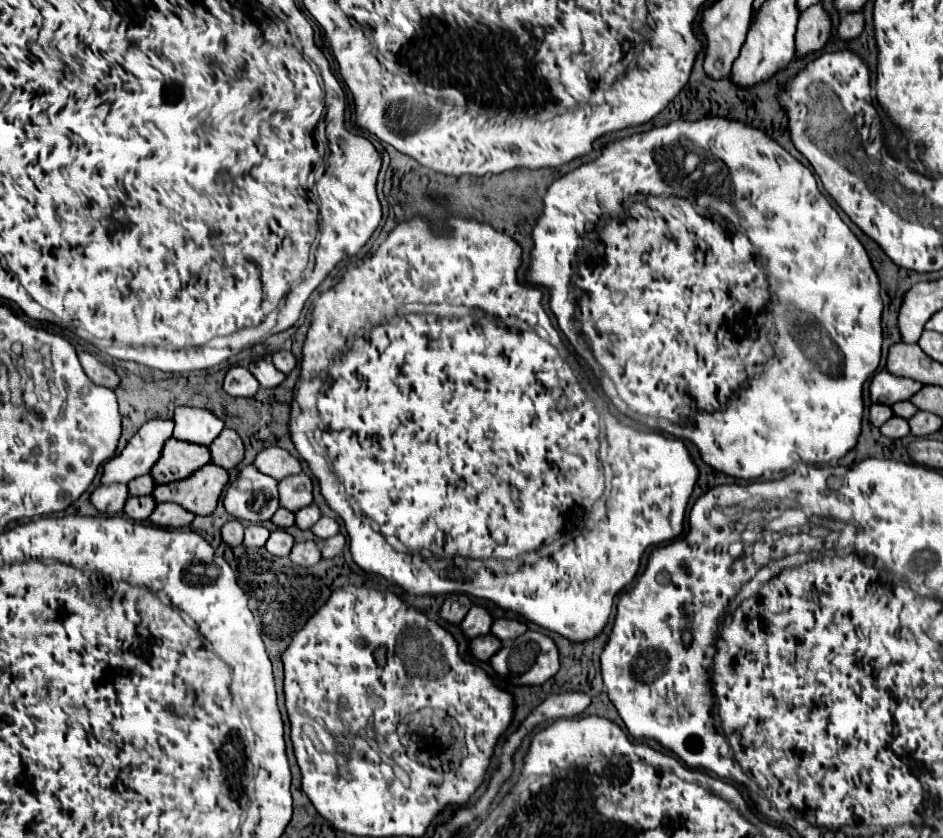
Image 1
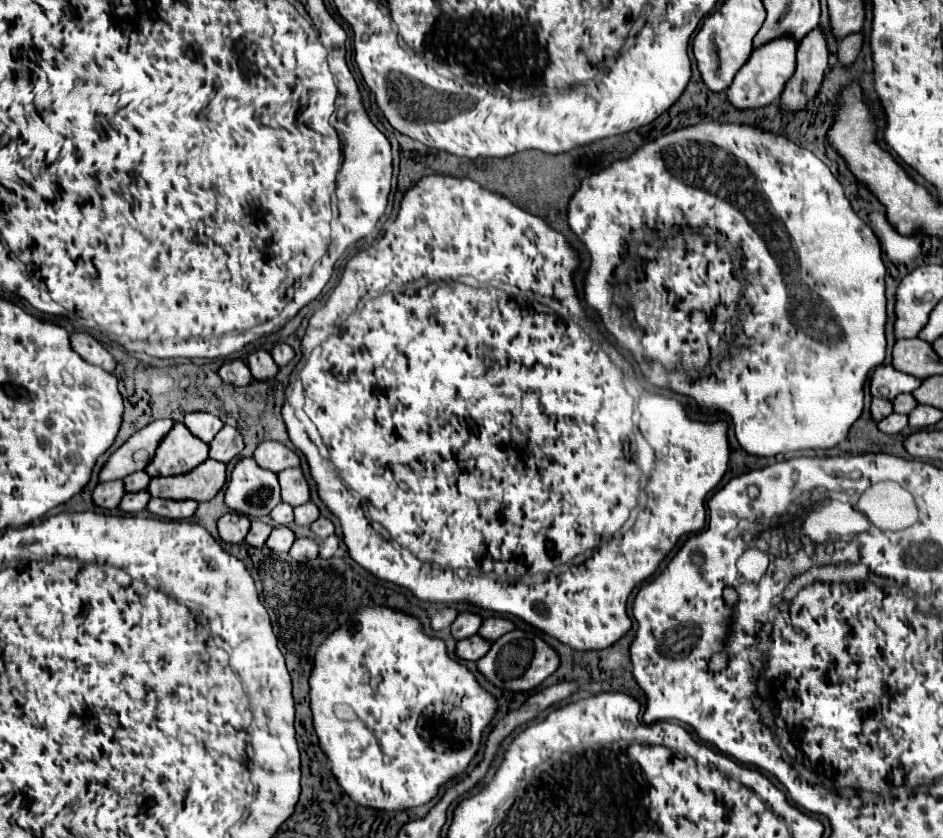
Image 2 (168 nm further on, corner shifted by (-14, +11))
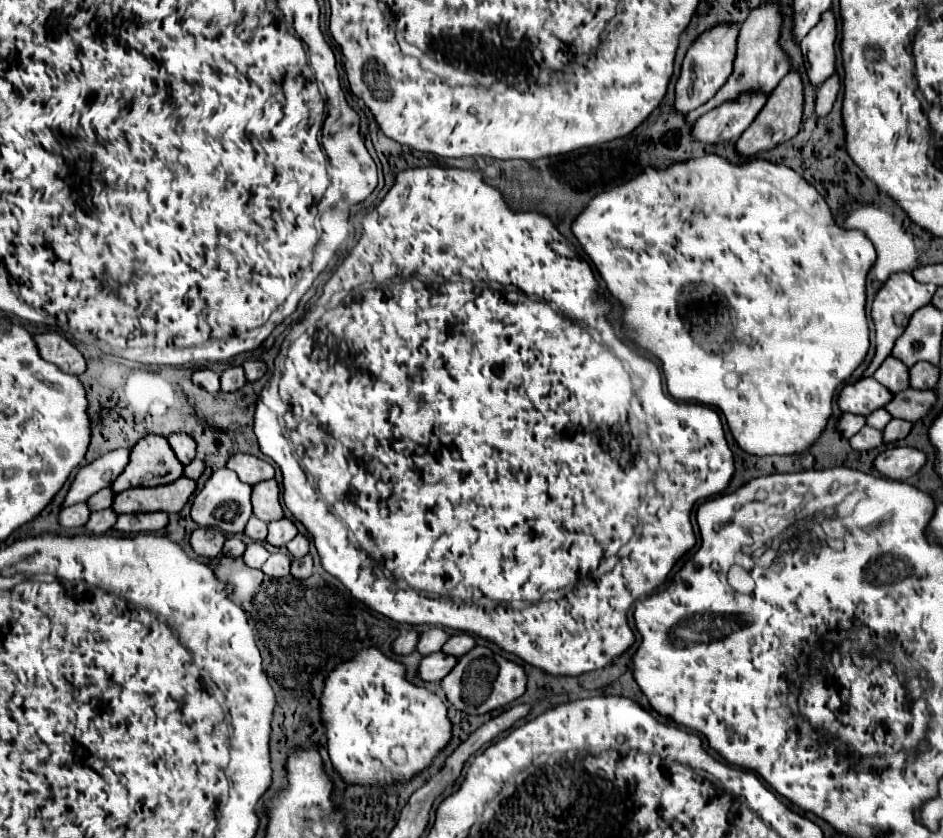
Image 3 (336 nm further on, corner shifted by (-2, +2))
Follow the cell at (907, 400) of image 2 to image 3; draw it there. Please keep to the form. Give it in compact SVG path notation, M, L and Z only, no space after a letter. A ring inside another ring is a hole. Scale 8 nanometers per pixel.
M878 409L878 411L874 411L874 413L870 413L870 415L866 417L866 425L882 431L890 419L892 419L892 417L890 417L884 409Z

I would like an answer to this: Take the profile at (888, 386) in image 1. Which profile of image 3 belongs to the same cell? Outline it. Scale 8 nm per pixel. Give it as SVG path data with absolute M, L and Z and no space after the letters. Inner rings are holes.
M872 377L860 379L856 383L844 385L844 389L838 395L838 407L844 413L854 415L870 415L872 411L884 407L890 401L892 393L886 391L882 385L878 385Z

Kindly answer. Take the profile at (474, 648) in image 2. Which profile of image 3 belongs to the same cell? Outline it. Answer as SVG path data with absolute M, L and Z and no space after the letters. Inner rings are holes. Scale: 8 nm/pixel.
M430 653L420 661L418 667L418 677L422 681L442 681L442 677L446 677L446 673L450 673L450 669L456 665L456 657L446 657L444 653Z

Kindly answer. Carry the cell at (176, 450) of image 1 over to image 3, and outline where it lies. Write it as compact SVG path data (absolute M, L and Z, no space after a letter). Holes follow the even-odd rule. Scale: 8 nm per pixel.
M146 435L132 447L126 469L112 481L110 489L120 493L130 487L166 485L180 479L182 469L164 437Z

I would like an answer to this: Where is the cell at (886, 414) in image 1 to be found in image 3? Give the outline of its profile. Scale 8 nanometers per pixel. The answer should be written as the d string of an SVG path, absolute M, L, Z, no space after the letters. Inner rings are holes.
M842 413L842 415L838 417L838 425L836 425L836 429L840 431L842 437L850 439L850 437L856 435L864 425L866 425L866 417L862 417L862 415L848 415L848 413Z

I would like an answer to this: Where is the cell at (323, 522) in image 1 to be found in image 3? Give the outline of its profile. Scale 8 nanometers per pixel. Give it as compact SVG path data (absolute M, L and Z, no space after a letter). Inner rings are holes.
M296 535L296 537L286 545L286 549L290 551L290 555L292 555L294 559L304 557L304 555L308 553L308 547L310 547L310 541L308 541L304 535Z

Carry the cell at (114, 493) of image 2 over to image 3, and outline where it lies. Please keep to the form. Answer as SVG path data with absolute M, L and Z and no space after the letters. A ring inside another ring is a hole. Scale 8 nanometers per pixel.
M78 503L74 507L66 507L60 511L58 515L58 523L62 527L82 527L90 517L90 509L86 507L86 503Z

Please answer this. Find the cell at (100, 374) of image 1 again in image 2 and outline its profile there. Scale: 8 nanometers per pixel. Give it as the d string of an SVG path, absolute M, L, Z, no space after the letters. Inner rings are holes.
M76 332L76 334L70 336L70 340L72 340L72 348L74 348L86 362L96 364L96 366L100 366L100 368L104 368L104 370L114 372L116 360L112 358L112 354L110 354L96 338L92 338L90 334L78 334L78 332Z

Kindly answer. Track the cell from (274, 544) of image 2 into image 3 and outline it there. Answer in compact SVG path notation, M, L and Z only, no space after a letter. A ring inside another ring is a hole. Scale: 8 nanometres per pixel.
M248 541L242 559L244 559L244 563L246 563L248 567L260 569L260 567L264 565L264 561L268 559L268 555L270 555L270 553L266 551L264 545L260 545L260 543L256 543L256 541Z

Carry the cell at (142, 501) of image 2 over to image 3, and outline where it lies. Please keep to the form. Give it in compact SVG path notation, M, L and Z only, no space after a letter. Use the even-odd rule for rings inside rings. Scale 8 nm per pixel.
M104 509L104 511L98 511L98 513L92 513L90 515L90 519L88 519L88 523L84 525L90 533L94 533L94 535L102 535L102 533L106 533L106 531L110 531L112 529L112 525L116 523L116 513L112 511L112 509Z

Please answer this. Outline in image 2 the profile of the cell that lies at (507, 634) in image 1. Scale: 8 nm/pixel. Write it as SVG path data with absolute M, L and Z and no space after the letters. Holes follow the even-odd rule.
M492 616L492 618L486 618L482 628L480 628L480 636L484 636L486 640L498 640L500 636L512 632L516 626L512 620L508 618L502 618L502 616Z

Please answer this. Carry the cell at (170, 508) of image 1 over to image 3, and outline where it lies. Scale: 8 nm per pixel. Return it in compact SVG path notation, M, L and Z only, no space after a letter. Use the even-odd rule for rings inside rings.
M130 513L118 515L112 529L118 533L150 533L162 531L166 525L168 525L166 513Z

